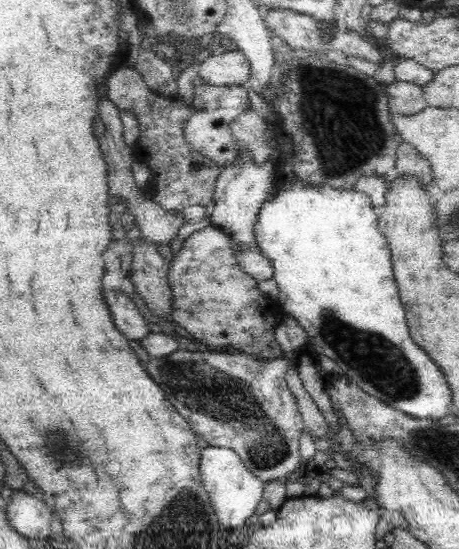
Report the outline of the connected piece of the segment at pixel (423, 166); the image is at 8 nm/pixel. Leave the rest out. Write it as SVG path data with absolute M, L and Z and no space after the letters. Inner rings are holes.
M403 141L396 150L396 163L391 171L394 178L411 175L419 178L419 183L425 187L432 180L432 170L430 169L429 161L412 145Z

